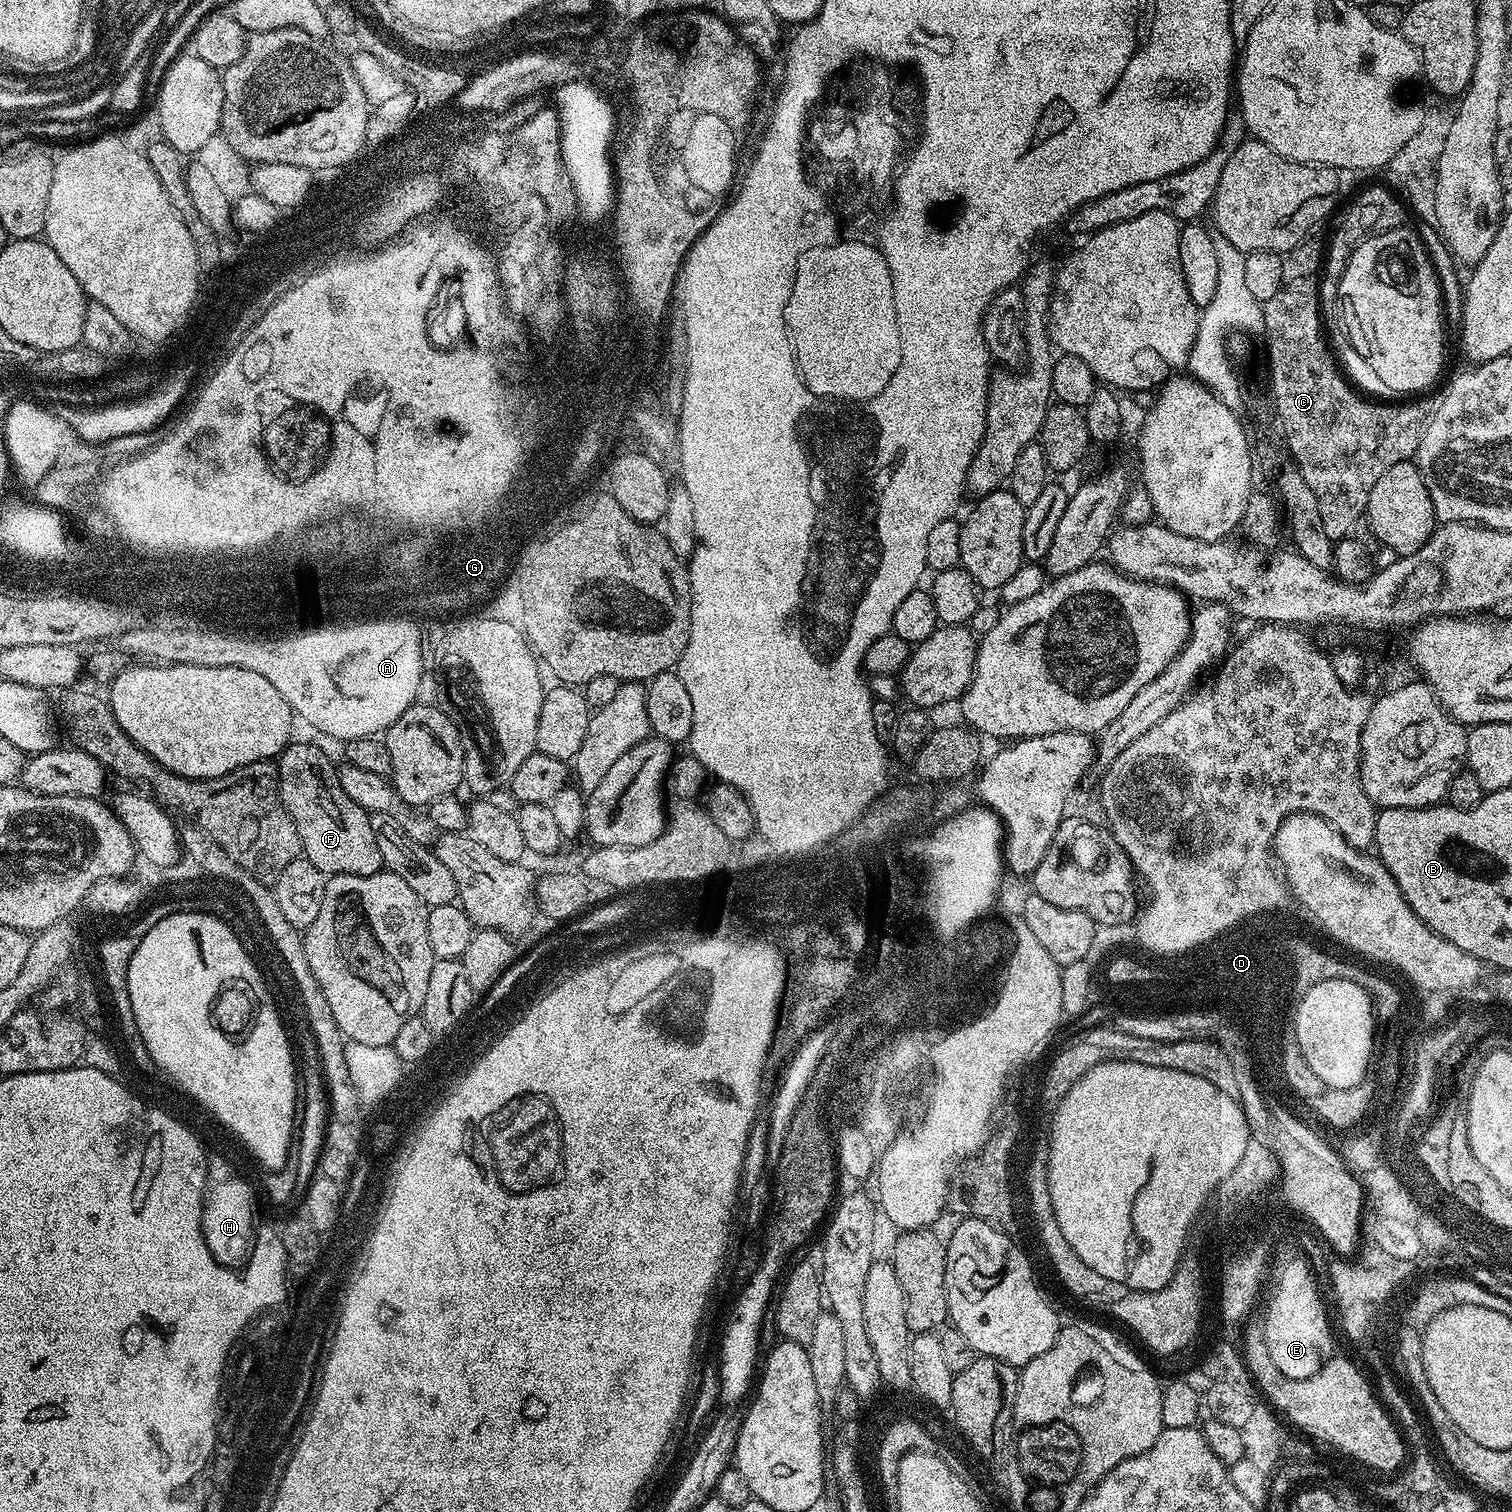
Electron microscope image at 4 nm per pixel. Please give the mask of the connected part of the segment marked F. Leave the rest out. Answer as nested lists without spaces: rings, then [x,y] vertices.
[[[316,742],[289,743],[278,757],[280,800],[300,835],[303,855],[328,876],[369,876],[384,868],[378,842],[374,842],[372,816],[340,789],[337,765],[324,759]]]

